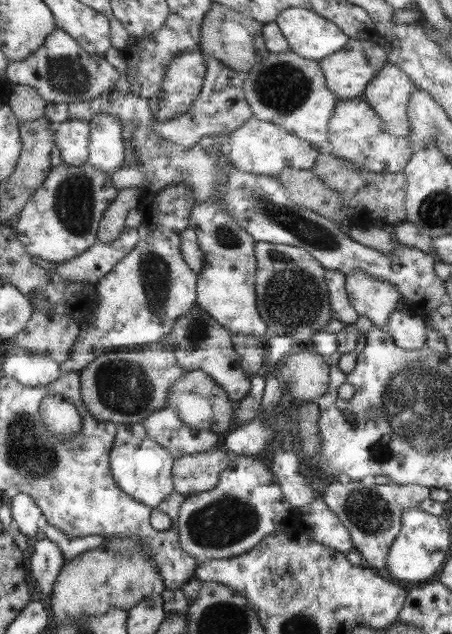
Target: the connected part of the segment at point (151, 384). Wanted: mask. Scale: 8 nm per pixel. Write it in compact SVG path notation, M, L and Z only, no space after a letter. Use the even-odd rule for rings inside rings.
M163 345L158 349L137 347L108 352L79 371L82 401L96 421L141 424L156 410L168 405L168 390L184 373L175 353Z

